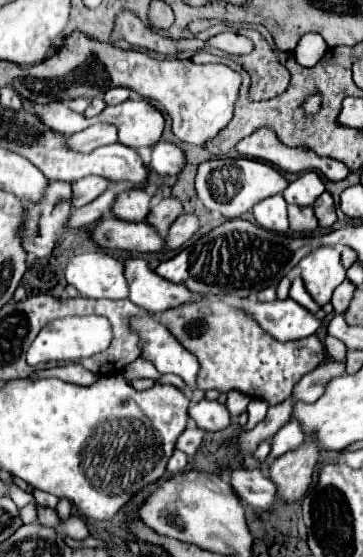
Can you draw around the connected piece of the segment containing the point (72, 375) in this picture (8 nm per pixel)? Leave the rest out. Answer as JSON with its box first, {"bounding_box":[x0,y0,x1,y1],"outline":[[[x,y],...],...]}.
{"bounding_box":[29,364,97,386],"outline":[[[67,364],[61,368],[49,368],[49,370],[37,370],[29,376],[29,380],[39,380],[39,378],[59,378],[71,384],[79,384],[79,386],[89,386],[97,380],[97,376],[93,376],[89,370],[85,370],[81,364]]]}

